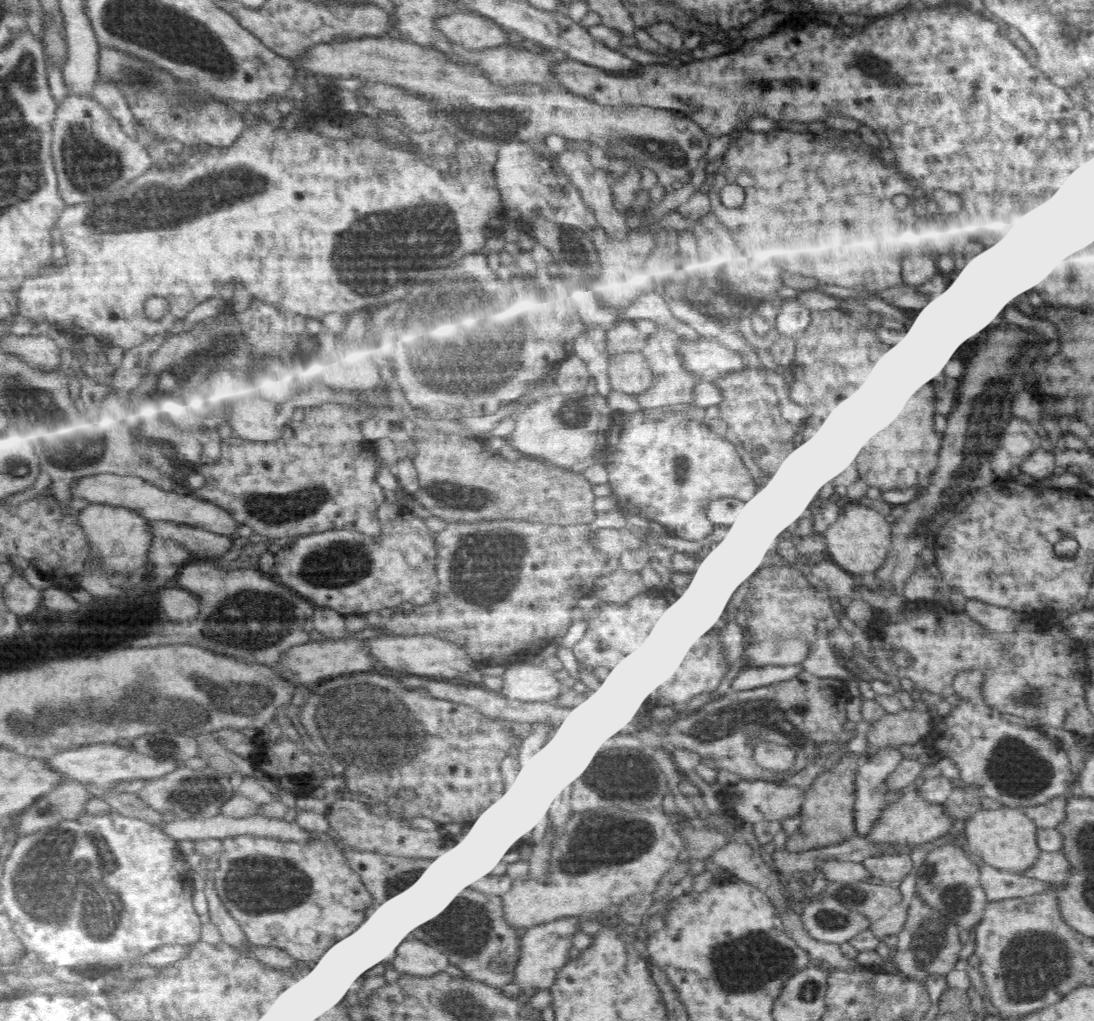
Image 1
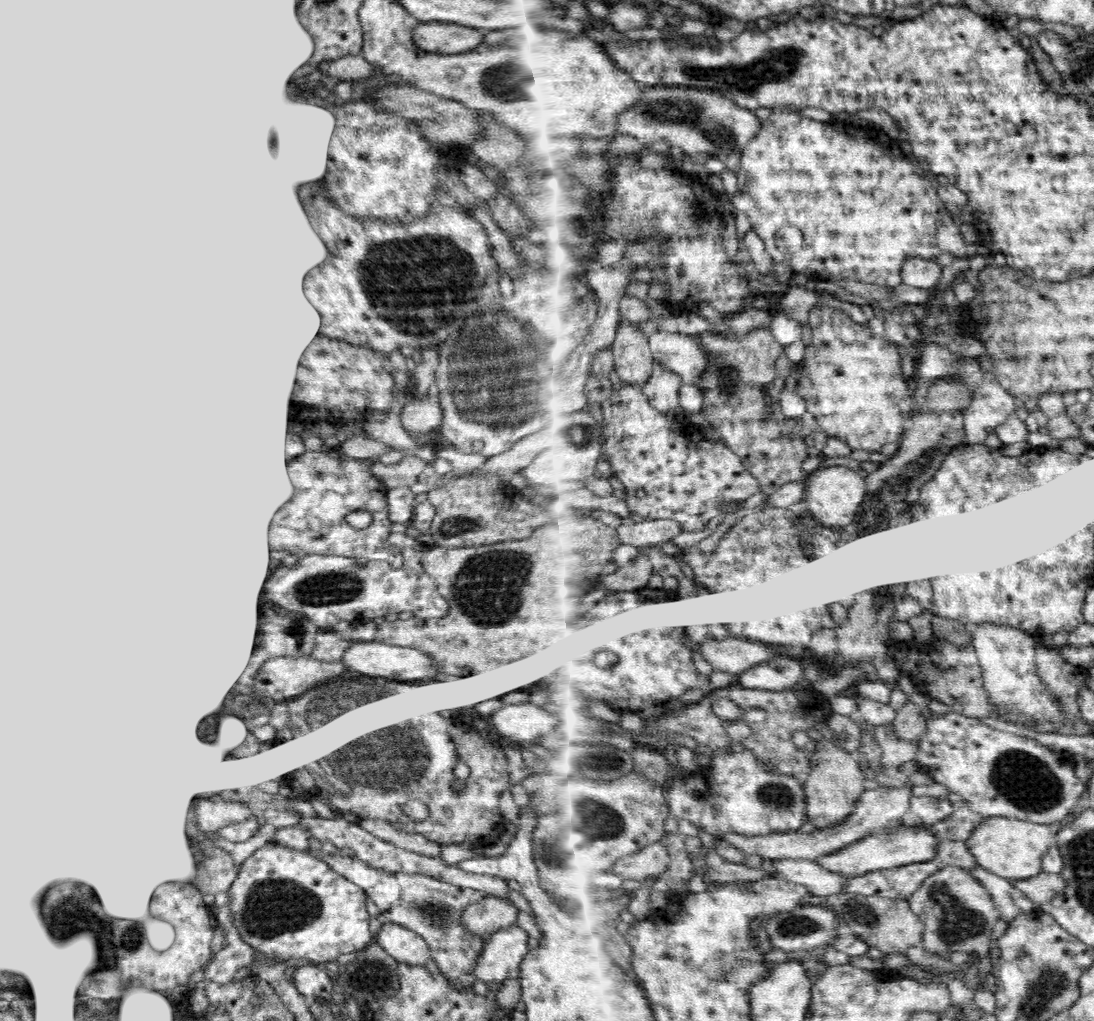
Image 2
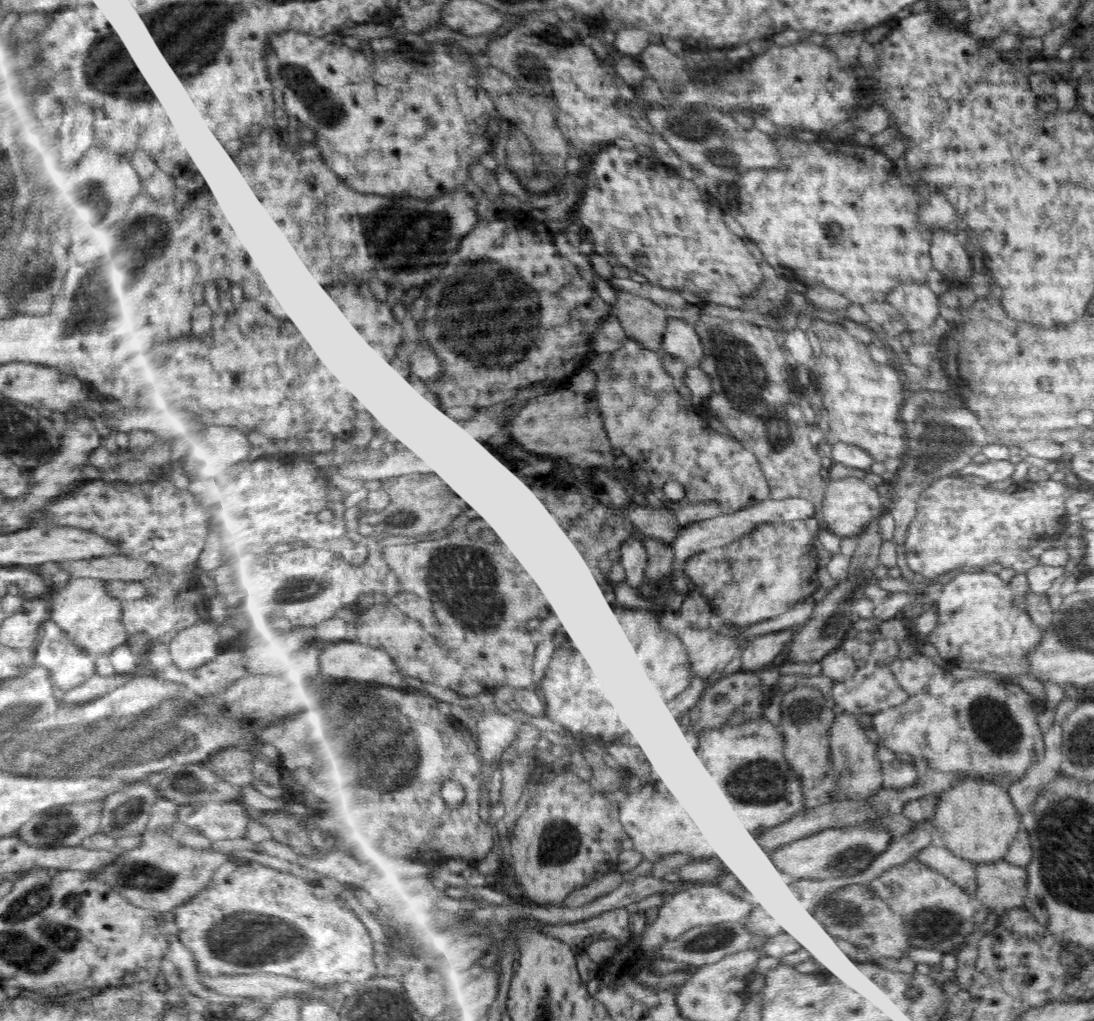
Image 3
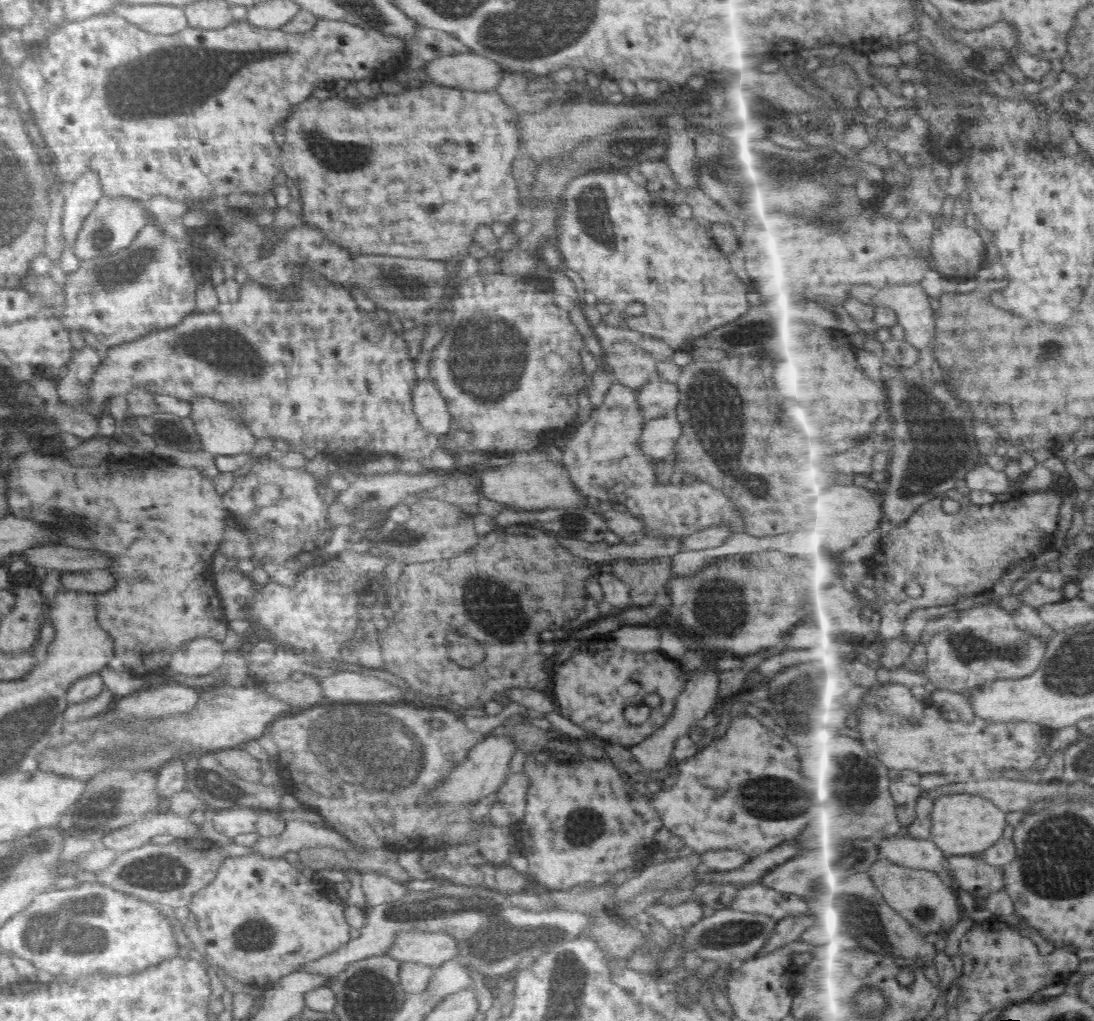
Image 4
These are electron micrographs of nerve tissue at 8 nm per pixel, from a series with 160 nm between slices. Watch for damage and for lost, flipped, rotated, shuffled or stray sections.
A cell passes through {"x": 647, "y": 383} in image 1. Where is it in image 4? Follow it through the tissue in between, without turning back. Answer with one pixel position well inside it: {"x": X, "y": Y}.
{"x": 634, "y": 368}

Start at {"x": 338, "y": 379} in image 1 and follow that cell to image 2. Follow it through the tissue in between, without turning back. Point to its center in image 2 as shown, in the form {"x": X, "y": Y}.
{"x": 421, "y": 417}

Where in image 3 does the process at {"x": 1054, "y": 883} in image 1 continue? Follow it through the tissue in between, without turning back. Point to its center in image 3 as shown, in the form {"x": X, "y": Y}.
{"x": 1002, "y": 886}

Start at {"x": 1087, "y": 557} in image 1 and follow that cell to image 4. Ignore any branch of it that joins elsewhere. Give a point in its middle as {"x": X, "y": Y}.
{"x": 951, "y": 556}

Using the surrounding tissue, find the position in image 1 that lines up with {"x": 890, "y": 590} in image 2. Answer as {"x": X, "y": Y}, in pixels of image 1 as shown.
{"x": 897, "y": 586}

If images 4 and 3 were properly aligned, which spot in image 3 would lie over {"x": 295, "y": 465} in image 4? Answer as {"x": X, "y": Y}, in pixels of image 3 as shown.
{"x": 279, "y": 467}

